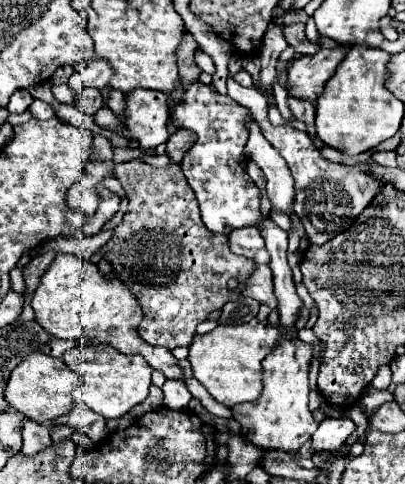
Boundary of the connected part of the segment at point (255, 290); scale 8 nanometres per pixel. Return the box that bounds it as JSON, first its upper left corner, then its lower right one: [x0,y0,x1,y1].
[244,265,278,309]

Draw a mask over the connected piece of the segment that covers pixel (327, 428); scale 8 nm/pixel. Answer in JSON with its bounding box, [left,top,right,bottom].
[312,417,356,451]

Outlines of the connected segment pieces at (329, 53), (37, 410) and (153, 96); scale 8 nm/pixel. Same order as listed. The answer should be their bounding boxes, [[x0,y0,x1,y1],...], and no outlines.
[[288,45,346,103],[4,353,80,423],[126,89,168,149]]

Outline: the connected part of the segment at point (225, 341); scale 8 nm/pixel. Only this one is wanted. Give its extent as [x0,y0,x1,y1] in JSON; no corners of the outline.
[190,319,280,407]

